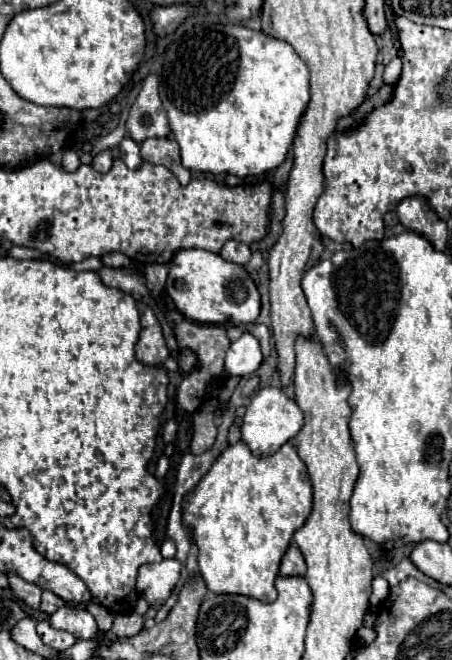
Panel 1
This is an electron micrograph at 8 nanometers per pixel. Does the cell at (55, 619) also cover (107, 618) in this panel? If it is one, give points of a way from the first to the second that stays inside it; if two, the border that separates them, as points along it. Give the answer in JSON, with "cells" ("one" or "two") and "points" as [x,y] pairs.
{"cells":"two","points":[[83,606],[87,611],[93,614],[93,617],[96,619],[96,622],[98,623],[99,629]]}

